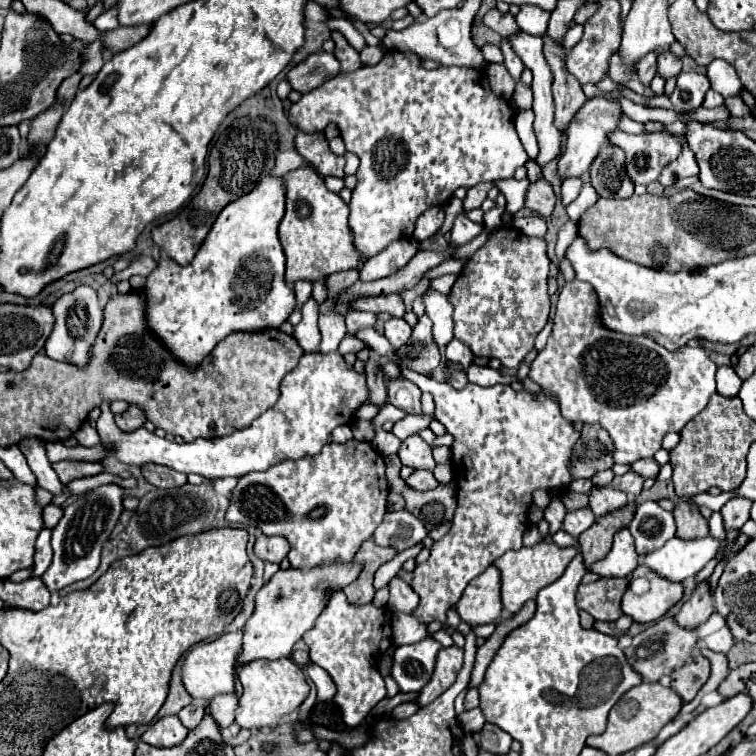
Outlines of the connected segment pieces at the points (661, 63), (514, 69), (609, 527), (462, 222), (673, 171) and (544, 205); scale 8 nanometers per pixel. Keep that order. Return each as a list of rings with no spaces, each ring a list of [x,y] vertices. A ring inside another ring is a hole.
[[[665,51],[657,57],[657,69],[663,79],[677,77],[681,73],[681,59],[675,57],[671,51]]]
[[[503,39],[503,43],[501,43],[501,51],[503,51],[503,55],[505,55],[505,67],[507,67],[507,71],[511,73],[513,81],[519,83],[519,81],[521,81],[521,73],[523,73],[523,69],[525,69],[523,61],[515,55],[515,51],[511,49],[511,45],[509,45],[505,39]]]
[[[629,503],[615,513],[609,513],[605,517],[601,517],[599,521],[595,521],[591,525],[591,529],[581,533],[579,547],[581,547],[585,569],[591,569],[591,565],[595,561],[601,561],[611,551],[615,531],[629,525],[629,521],[633,517],[633,511],[635,511],[635,507]]]
[[[459,215],[459,217],[455,219],[455,223],[453,223],[453,229],[451,229],[451,243],[453,243],[455,247],[465,245],[465,243],[471,241],[475,235],[483,233],[483,229],[485,229],[485,225],[473,223],[473,221],[469,221],[465,215]]]
[[[675,135],[679,139],[679,143],[683,145],[683,153],[673,161],[673,165],[667,165],[667,169],[663,169],[659,181],[661,185],[673,185],[677,179],[681,177],[691,177],[691,175],[699,175],[699,167],[695,161],[695,155],[691,153],[689,147],[685,147],[685,137],[683,135]]]
[[[545,179],[531,183],[529,191],[527,191],[525,207],[541,213],[541,217],[549,217],[553,207],[555,207],[555,193],[553,193],[551,183],[545,181]]]

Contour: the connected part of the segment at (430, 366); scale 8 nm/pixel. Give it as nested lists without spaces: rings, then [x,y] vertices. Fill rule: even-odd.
[[[421,317],[419,323],[413,329],[411,339],[395,351],[401,365],[419,371],[419,373],[431,373],[439,363],[441,355],[431,335],[431,321],[429,317]]]

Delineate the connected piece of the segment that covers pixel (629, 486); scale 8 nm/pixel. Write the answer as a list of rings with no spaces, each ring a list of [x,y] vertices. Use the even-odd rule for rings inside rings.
[[[629,471],[629,473],[621,475],[621,477],[615,477],[611,481],[611,487],[627,493],[629,497],[637,497],[641,493],[641,487],[643,487],[643,477],[633,473],[633,471]]]

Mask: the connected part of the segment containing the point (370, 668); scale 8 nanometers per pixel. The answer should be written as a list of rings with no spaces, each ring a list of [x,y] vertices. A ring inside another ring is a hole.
[[[337,591],[327,609],[319,615],[315,627],[303,635],[309,645],[309,657],[321,665],[335,681],[335,703],[341,707],[347,727],[359,725],[367,713],[385,697],[385,681],[377,671],[377,657],[391,645],[391,617],[389,611],[375,605],[349,605],[345,595]]]

